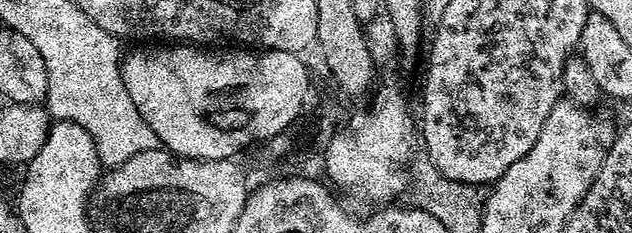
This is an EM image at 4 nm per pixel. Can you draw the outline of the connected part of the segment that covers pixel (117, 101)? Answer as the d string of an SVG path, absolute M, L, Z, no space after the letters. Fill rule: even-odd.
M103 27L97 29L21 29L19 35L27 35L27 39L31 39L31 43L35 43L39 55L43 55L43 63L47 67L47 75L49 76L49 86L45 92L44 108L48 109L49 116L54 122L58 121L74 121L79 123L79 127L83 127L91 135L91 139L97 148L97 157L100 158L102 166L116 167L122 165L127 159L131 159L131 155L139 155L139 151L151 151L158 148L159 142L155 131L151 131L151 127L147 127L147 123L143 119L143 115L139 115L139 107L135 107L135 103L131 103L131 95L127 93L127 87L121 78L121 62L123 60L122 42L113 34L103 31Z

